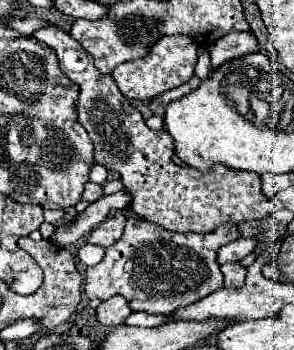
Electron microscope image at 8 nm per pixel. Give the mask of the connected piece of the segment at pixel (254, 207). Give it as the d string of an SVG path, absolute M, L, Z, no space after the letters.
M44 25L38 31L34 31L34 37L38 41L44 41L56 51L60 69L66 71L66 75L78 83L80 97L78 97L78 119L88 131L90 139L94 141L94 159L96 163L104 165L106 169L112 169L120 173L124 187L130 191L132 201L130 209L142 217L148 219L168 231L192 231L192 233L210 233L216 227L224 223L244 223L254 219L264 219L270 213L276 211L274 204L264 193L260 175L256 173L240 173L238 169L228 169L226 165L214 165L212 173L200 173L198 169L192 169L190 165L176 165L172 161L172 137L168 131L152 131L146 127L144 117L136 107L132 107L126 97L116 87L114 79L110 75L102 75L96 67L92 57L84 51L81 45L68 33L64 33L56 25Z

